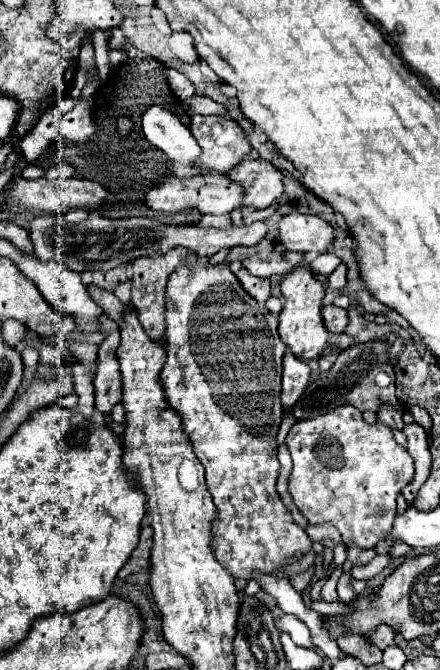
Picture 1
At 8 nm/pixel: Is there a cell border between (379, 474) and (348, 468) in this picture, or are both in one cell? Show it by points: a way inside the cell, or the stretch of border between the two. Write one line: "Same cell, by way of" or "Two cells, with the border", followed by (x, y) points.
Same cell, by way of (362, 470)

